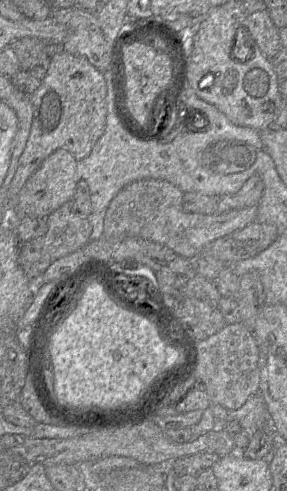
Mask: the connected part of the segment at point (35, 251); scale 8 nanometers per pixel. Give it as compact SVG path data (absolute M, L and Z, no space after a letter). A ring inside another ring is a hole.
M73 200L64 203L48 215L46 222L47 232L44 235L20 244L19 264L29 280L42 275L56 260L82 250L90 241L92 232L90 221L88 217L78 213Z

